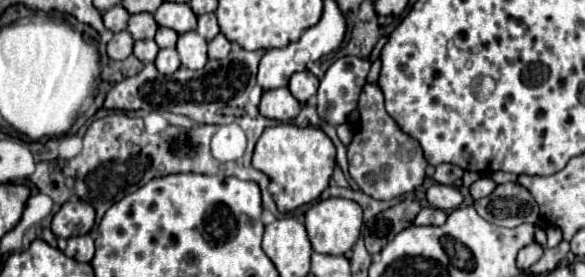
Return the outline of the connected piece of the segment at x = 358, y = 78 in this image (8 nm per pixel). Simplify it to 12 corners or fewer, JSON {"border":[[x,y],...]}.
{"border":[[344,56],[320,80],[318,114],[342,124],[370,58]]}

